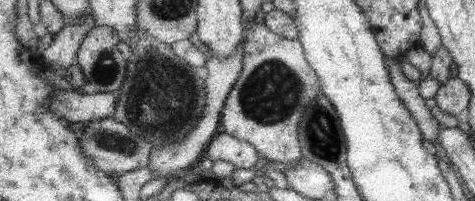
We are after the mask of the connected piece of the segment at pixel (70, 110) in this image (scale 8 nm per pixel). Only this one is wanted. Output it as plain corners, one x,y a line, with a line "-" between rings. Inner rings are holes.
61,90
51,99
51,112
68,119
72,125
111,117
117,103
116,92
94,95
79,94
77,90

